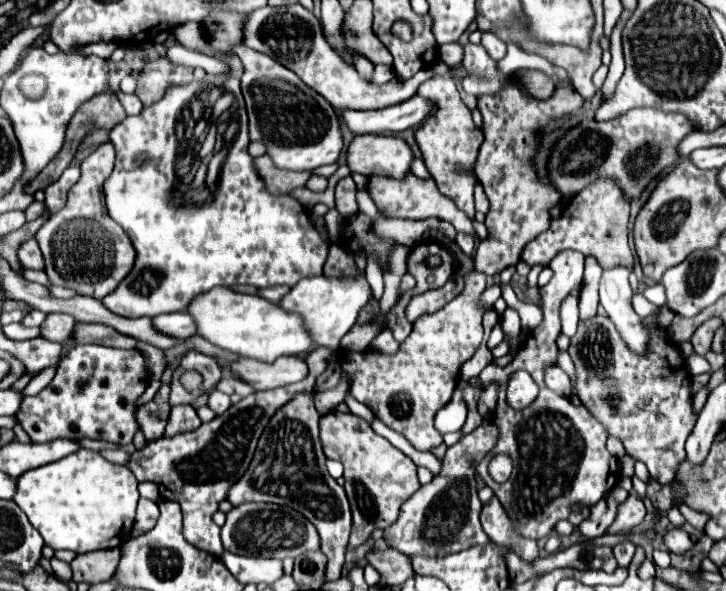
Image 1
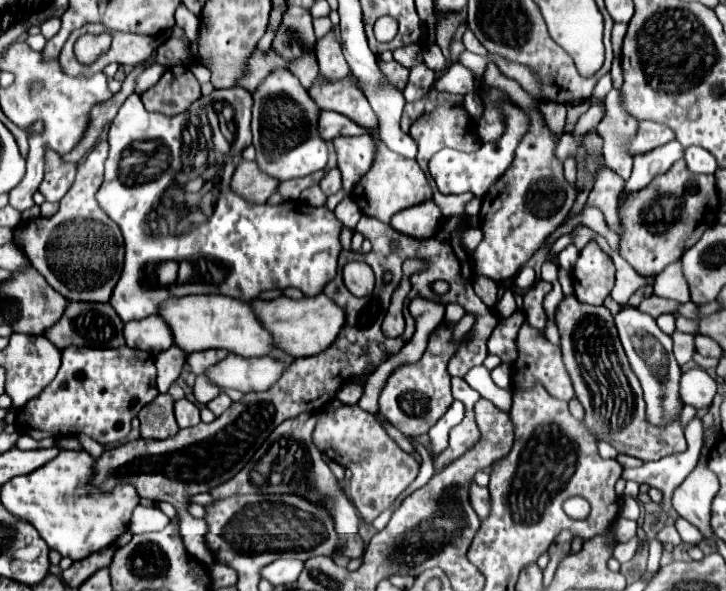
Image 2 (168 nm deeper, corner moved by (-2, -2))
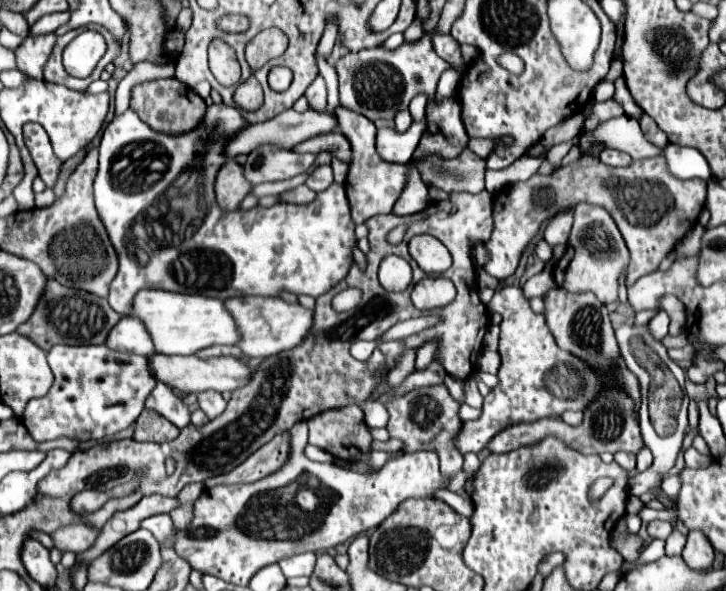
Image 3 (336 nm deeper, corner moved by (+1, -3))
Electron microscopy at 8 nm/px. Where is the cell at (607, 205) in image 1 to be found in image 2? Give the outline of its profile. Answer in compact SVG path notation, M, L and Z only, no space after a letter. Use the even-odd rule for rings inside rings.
M612 88L604 102L606 115L596 128L603 139L604 162L626 181L632 172L632 156L626 146L632 140L632 134L638 132L638 120L622 106L622 90Z

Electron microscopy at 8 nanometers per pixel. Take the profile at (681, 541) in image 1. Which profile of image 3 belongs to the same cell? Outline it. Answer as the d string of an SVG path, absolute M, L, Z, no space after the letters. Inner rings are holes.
M651 521L647 531L653 539L667 539L673 533L673 525L667 521Z

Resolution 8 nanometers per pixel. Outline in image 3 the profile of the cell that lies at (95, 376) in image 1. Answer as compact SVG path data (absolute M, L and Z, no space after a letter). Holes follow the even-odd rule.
M55 345L47 353L55 381L41 399L31 399L25 407L21 423L35 441L49 441L61 435L91 441L115 435L127 429L145 407L149 393L157 381L149 371L149 361L135 353L117 353L105 345Z

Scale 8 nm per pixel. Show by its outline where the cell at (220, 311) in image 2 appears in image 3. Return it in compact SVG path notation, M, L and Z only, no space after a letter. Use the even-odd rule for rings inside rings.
M145 289L135 297L131 315L147 323L151 337L155 337L155 351L161 355L193 355L199 349L211 345L237 345L241 341L241 333L225 303L205 295L181 295L171 291Z

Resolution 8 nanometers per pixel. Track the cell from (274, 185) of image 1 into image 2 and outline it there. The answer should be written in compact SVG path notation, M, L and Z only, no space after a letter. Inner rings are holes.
M242 160L232 176L230 188L254 204L266 204L266 200L276 192L278 180L260 172L254 162Z

